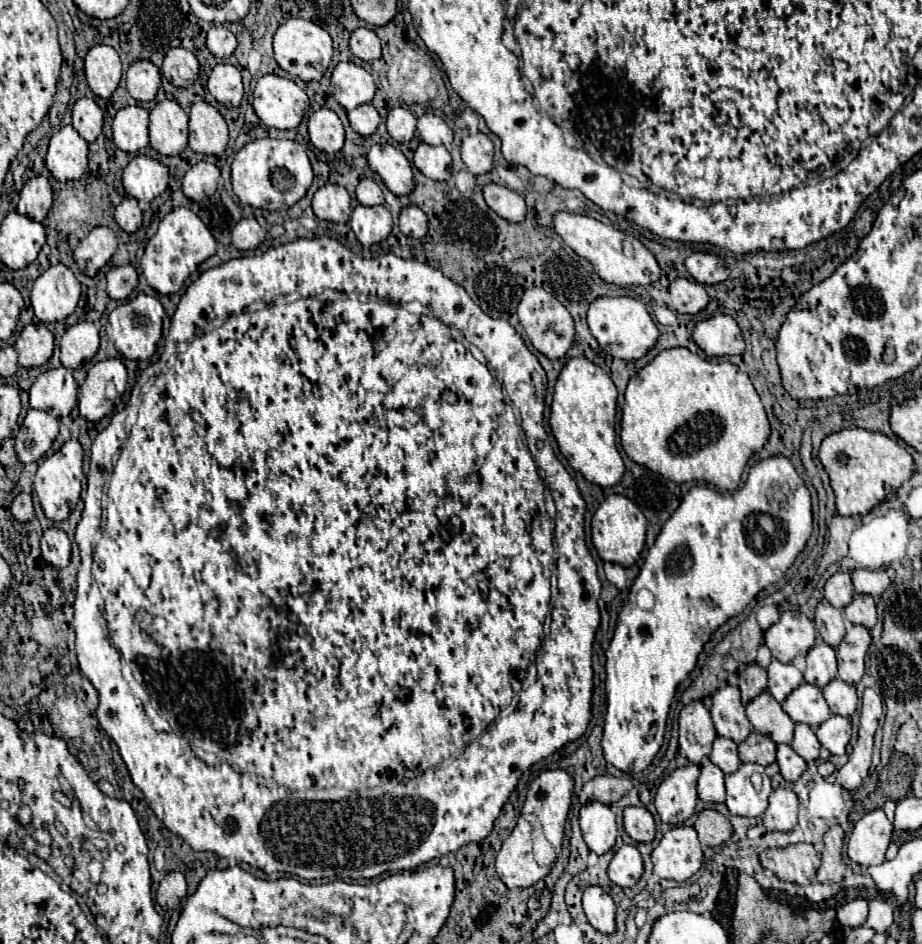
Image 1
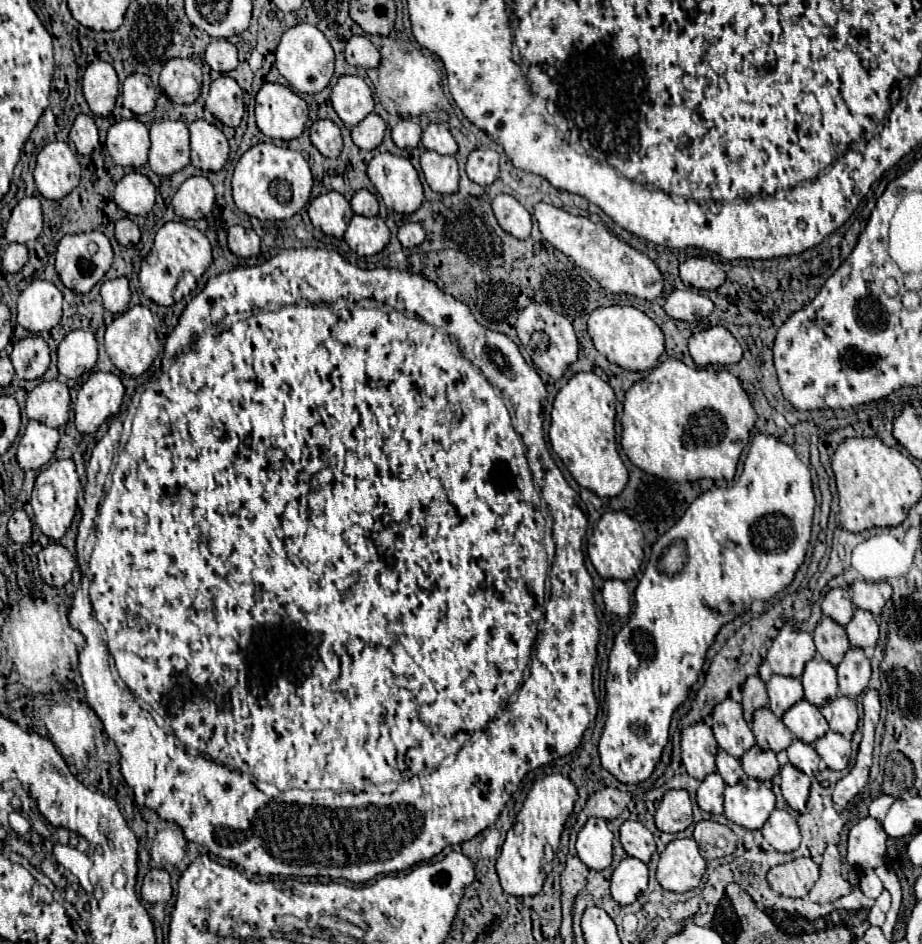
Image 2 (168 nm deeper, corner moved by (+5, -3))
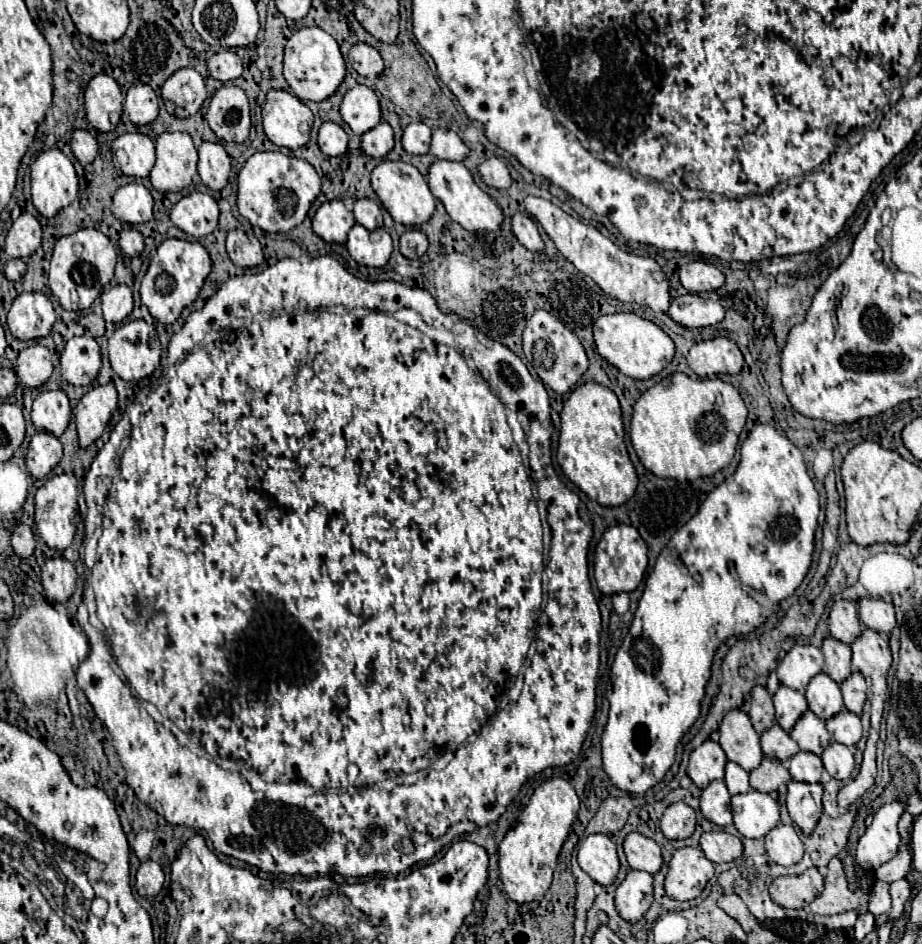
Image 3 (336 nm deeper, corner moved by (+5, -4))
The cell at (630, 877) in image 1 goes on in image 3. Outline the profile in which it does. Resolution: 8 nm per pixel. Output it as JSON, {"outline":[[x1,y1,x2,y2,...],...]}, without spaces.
{"outline":[[630,870,616,890,616,910,626,922,638,922,652,906,652,874]]}

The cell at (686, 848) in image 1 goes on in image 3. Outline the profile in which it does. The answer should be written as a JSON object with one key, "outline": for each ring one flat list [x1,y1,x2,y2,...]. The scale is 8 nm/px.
{"outline":[[680,848,674,852,668,864,664,888,674,900,692,900,702,894,712,876,714,864,700,848]]}

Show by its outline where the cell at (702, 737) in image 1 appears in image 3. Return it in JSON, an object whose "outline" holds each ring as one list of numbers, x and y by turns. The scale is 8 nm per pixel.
{"outline":[[708,740,690,754,688,776,698,788,706,788,710,782,724,778,726,762,728,758,720,748,720,744]]}

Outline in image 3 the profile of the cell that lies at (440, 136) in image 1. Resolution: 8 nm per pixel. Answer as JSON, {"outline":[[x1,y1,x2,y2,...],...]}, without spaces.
{"outline":[[436,128,432,134,432,146,430,152,440,160,452,160,462,162,468,156,466,144,460,140,460,136,454,130,448,128]]}

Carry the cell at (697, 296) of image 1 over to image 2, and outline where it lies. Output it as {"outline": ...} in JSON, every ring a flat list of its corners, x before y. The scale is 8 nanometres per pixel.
{"outline":[[692,289,672,291,672,295,666,299,666,305,664,305,664,311,672,319,680,319,680,321,702,319,702,317,710,315,712,309,714,309,714,303,708,297,704,297,702,293,696,293]]}

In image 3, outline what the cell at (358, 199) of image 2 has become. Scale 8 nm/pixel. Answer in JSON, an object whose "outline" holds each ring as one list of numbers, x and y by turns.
{"outline":[[368,198,356,200,354,216,356,216,356,222,366,230,376,230,382,226,382,210,374,200,368,200]]}

